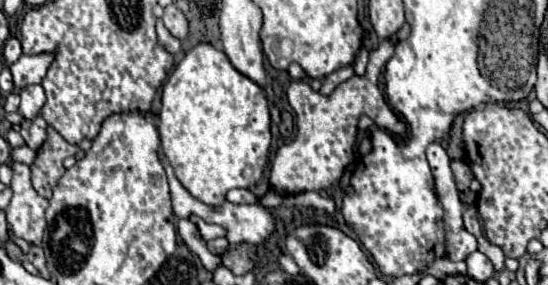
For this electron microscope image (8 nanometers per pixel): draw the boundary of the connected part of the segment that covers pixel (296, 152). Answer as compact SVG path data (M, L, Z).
M385 38L379 48L369 54L367 74L353 76L347 82L339 84L333 94L321 96L309 84L309 80L293 80L287 90L287 98L297 116L297 136L291 144L285 144L277 150L270 177L271 190L283 196L295 196L309 190L327 190L335 186L349 162L353 160L353 146L357 138L357 122L363 114L369 116L379 127L403 136L405 124L397 120L397 114L389 108L381 90L377 88L377 78L385 62L393 56L395 44Z

